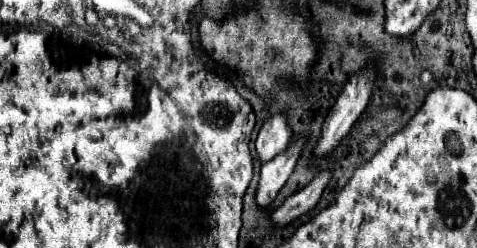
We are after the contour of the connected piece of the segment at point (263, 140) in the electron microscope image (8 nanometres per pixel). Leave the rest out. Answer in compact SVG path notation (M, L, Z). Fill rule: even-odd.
M272 115L258 131L256 153L262 163L272 161L276 155L284 153L290 141L290 129L286 125L284 115Z

